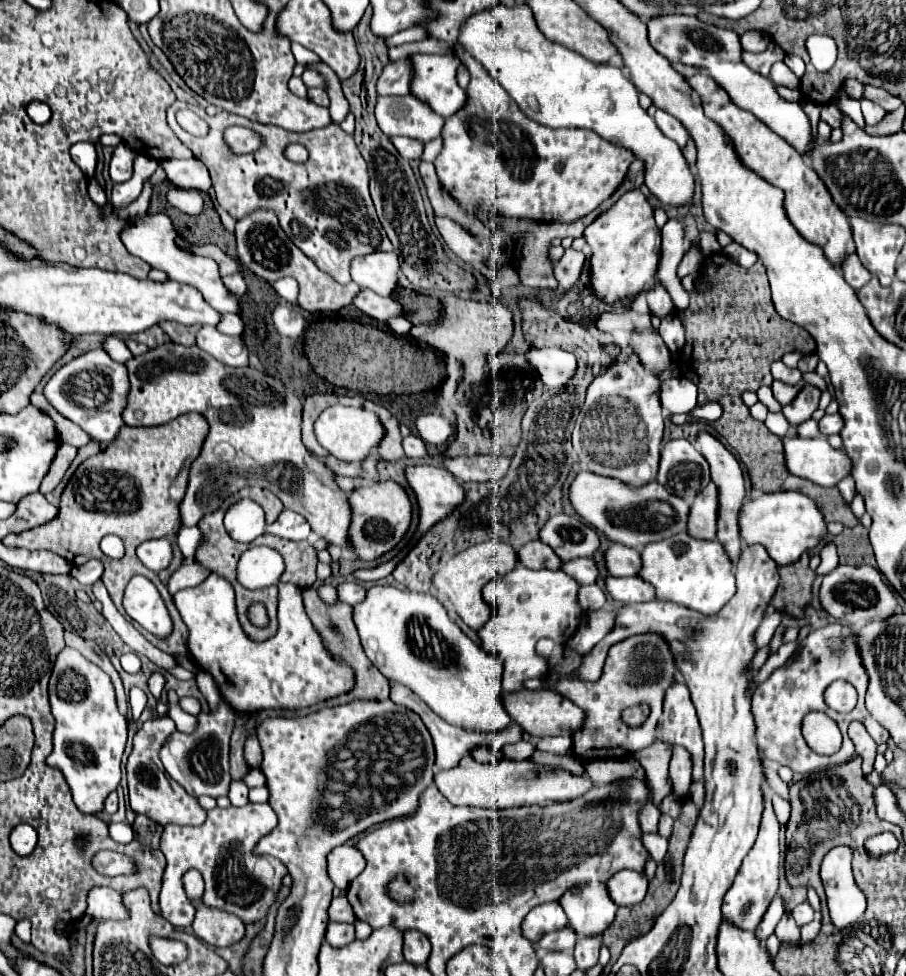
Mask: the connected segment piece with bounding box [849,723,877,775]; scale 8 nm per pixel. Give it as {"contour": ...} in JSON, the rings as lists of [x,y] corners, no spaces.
{"contour":[[[851,723],[849,735],[855,743],[857,755],[863,759],[863,773],[869,775],[873,771],[873,763],[875,763],[875,755],[877,755],[877,743],[869,737],[869,733],[865,731],[865,727],[861,723]]]}

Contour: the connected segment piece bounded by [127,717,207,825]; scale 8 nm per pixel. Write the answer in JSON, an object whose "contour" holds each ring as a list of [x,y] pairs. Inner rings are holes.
{"contour":[[[157,717],[157,719],[145,721],[143,727],[135,733],[133,751],[127,759],[127,781],[129,781],[131,809],[135,813],[147,815],[149,819],[153,819],[155,823],[161,823],[161,825],[169,825],[169,823],[201,825],[207,819],[207,811],[203,807],[199,807],[197,799],[187,795],[187,791],[183,791],[183,787],[179,787],[179,785],[173,787],[171,779],[163,771],[163,765],[159,763],[159,743],[163,743],[163,739],[167,739],[167,735],[171,735],[171,731],[175,731],[173,719],[171,717]]]}

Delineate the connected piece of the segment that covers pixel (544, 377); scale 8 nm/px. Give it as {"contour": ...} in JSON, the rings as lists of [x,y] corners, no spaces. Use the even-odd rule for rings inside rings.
{"contour":[[[559,347],[553,349],[531,349],[527,353],[527,359],[533,363],[535,371],[539,373],[541,381],[547,387],[565,387],[575,369],[577,369],[577,359],[573,353],[563,351]]]}

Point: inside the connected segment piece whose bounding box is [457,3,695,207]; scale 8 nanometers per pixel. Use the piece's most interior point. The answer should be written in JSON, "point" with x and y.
{"point":[555,86]}

